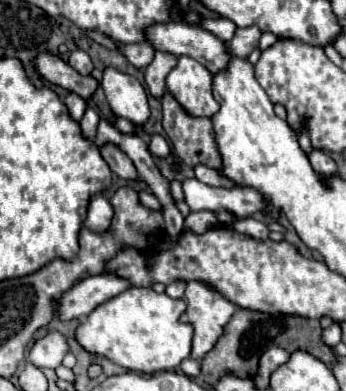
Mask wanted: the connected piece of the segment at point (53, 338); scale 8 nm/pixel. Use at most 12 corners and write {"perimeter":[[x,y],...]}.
{"perimeter":[[53,331],[35,341],[29,361],[57,369],[69,351]]}

